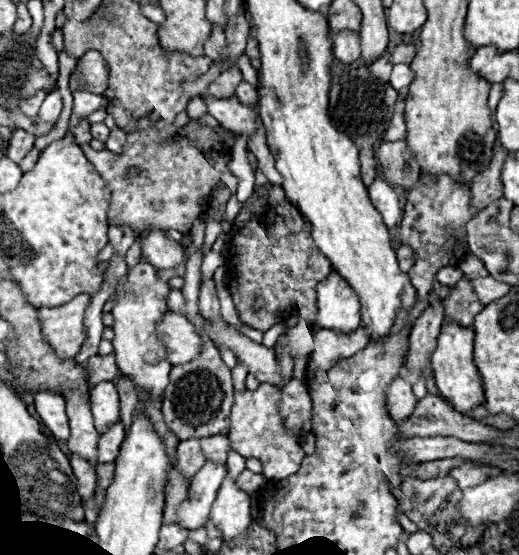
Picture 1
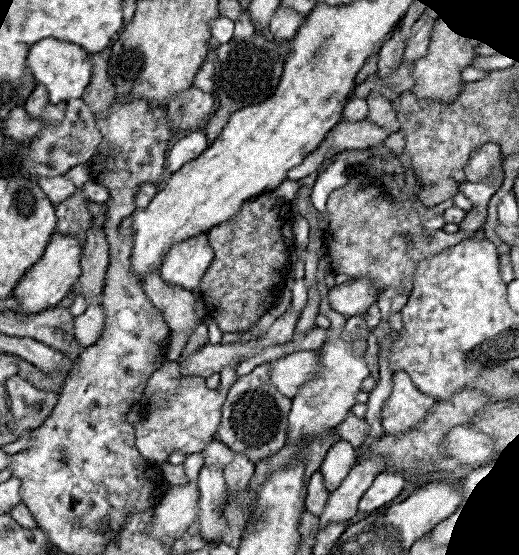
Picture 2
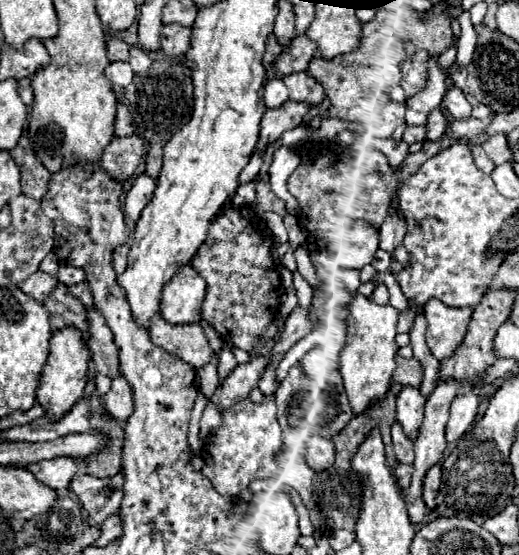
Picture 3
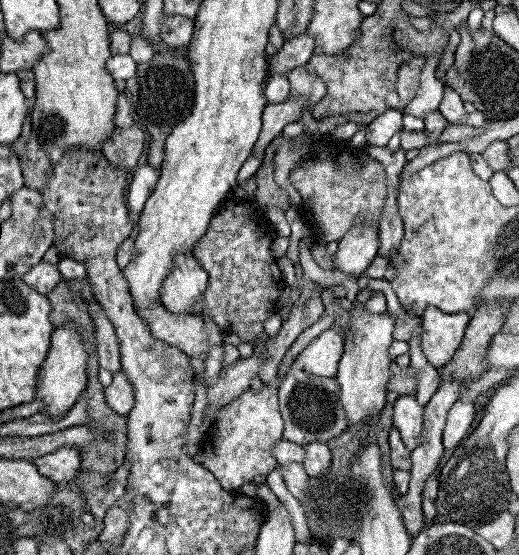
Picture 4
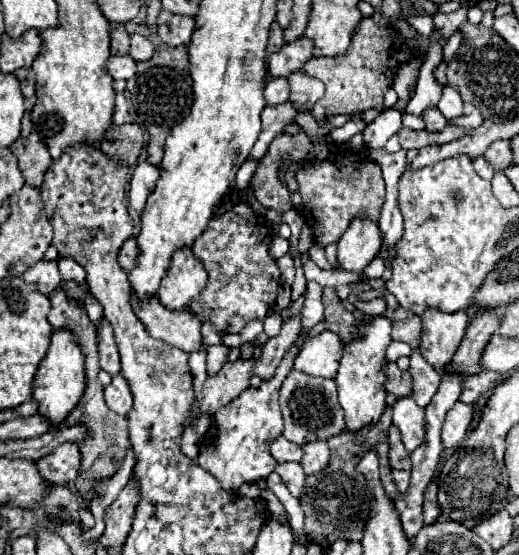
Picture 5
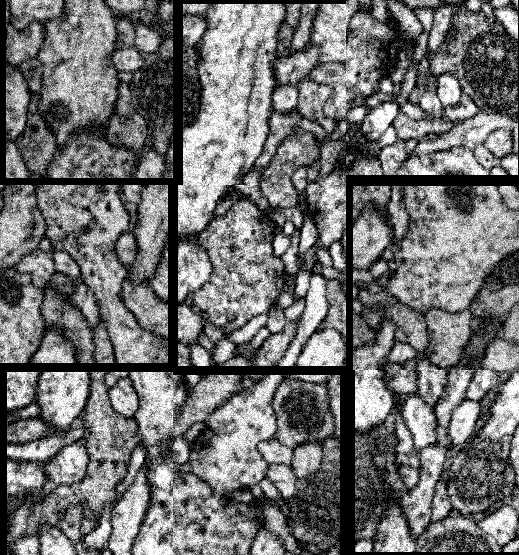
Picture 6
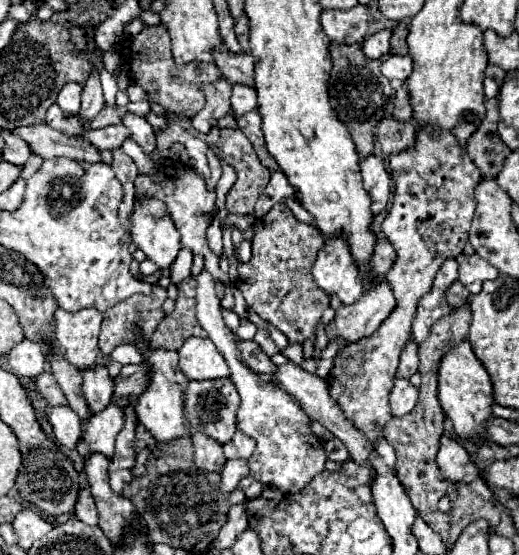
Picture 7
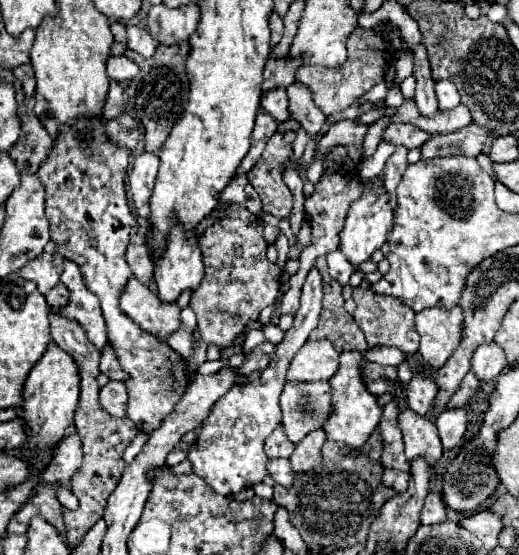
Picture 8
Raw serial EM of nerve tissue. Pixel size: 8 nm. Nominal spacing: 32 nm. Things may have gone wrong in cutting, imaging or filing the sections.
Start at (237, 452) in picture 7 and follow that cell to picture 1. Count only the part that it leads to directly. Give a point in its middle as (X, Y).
(214, 448)

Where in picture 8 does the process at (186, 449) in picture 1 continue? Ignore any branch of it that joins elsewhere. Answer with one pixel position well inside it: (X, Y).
(308, 456)

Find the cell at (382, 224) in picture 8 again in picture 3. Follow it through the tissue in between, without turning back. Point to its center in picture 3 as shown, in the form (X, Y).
(357, 245)

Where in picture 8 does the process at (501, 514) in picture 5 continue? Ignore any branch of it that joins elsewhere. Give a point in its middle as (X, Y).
(486, 527)

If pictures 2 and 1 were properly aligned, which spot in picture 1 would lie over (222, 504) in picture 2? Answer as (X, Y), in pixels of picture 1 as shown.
(193, 489)

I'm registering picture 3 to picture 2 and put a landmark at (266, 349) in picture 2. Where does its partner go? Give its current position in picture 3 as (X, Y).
(293, 347)

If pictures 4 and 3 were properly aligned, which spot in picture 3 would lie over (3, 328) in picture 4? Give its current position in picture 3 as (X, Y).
(1, 335)

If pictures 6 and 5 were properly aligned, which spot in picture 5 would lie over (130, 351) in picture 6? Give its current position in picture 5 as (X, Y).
(136, 359)

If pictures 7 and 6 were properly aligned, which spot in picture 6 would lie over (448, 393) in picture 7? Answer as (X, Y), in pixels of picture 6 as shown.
(77, 394)

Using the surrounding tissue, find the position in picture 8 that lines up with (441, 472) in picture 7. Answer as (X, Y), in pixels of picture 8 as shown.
(77, 472)

